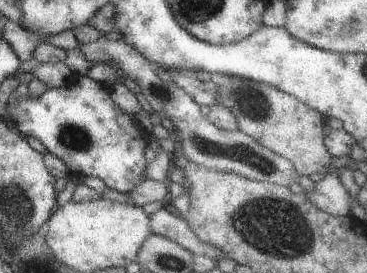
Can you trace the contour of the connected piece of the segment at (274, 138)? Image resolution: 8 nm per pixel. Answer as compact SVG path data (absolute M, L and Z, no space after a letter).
M221 73L211 74L211 80L215 85L214 104L232 111L239 125L238 130L250 135L276 155L288 158L300 175L328 175L326 170L333 155L324 143L324 125L327 123L327 117L285 91L262 82Z

